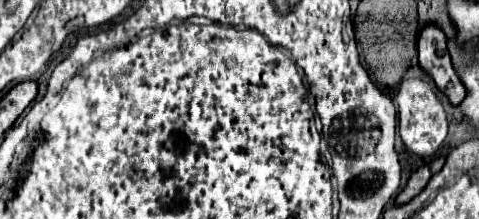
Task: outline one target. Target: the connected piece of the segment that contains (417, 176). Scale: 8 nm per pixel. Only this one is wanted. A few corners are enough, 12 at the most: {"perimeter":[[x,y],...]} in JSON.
{"perimeter":[[428,165],[412,173],[396,203],[408,203],[430,181]]}

